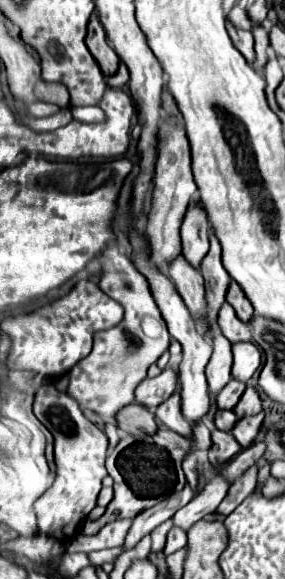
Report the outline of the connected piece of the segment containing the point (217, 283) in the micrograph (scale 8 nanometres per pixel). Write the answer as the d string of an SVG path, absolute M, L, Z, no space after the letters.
M210 232L210 252L206 254L206 258L200 264L200 272L204 276L204 286L206 286L206 318L210 324L208 336L212 338L218 328L218 310L224 304L224 296L226 296L226 288L230 284L230 274L224 270L222 266L222 258L220 258L220 242L214 236L214 232Z

